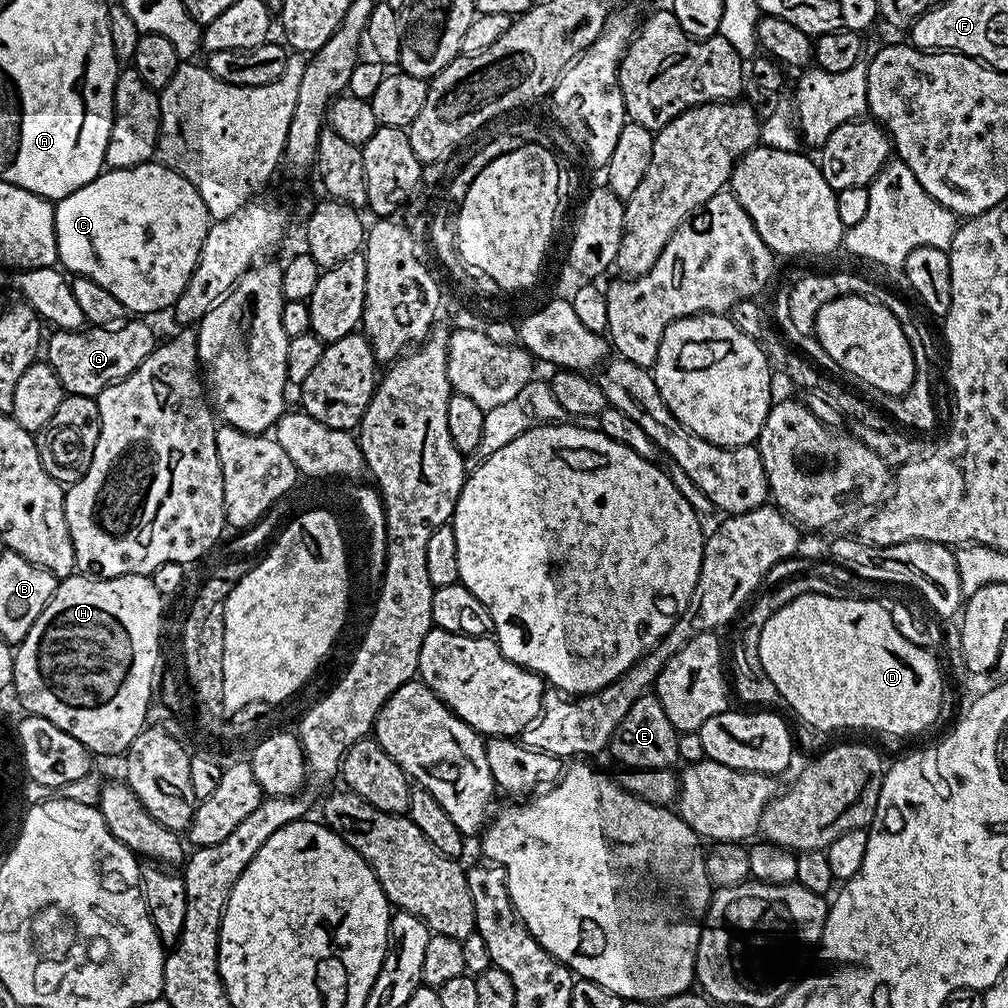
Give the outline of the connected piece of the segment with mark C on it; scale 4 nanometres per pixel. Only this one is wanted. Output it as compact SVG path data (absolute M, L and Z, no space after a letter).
M159 162L101 171L86 186L58 201L54 211L59 263L69 273L87 276L98 282L102 290L110 290L110 294L114 294L114 298L118 298L124 309L132 314L171 309L186 282L194 279L210 223L208 207L202 202L200 191L182 174Z

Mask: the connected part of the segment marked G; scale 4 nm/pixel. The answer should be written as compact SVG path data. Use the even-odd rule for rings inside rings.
M128 318L123 321L119 326L113 326L111 328L97 328L95 326L85 326L79 330L56 330L51 334L52 337L47 337L46 340L46 362L51 368L54 370L56 374L58 374L58 382L63 386L65 393L69 396L94 396L97 397L100 395L102 390L106 390L106 386L110 386L111 384L115 384L117 380L124 380L128 375L131 374L134 370L138 370L138 366L142 366L142 362L152 351L155 350L158 337L152 333L152 328L147 324L147 319L144 318Z

